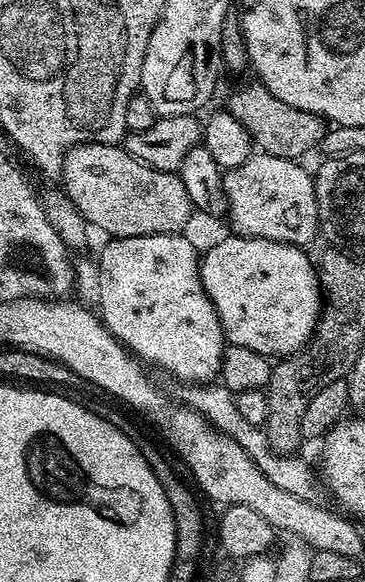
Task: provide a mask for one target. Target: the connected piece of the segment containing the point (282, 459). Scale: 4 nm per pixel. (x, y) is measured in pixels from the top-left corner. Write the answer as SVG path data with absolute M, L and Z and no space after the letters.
M189 384L182 390L185 391L182 392L180 401L184 405L190 406L191 409L197 410L222 434L234 438L247 452L247 456L251 456L251 460L255 460L255 464L263 472L263 476L267 476L267 480L271 480L271 484L275 484L275 488L283 488L283 492L291 492L291 496L308 499L314 497L314 467L312 470L303 459L297 458L301 456L278 454L269 442L269 435L265 433L264 429L247 424L247 420L243 420L243 412L239 412L237 399L232 390L227 389L223 384Z

